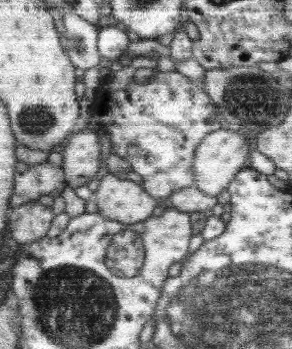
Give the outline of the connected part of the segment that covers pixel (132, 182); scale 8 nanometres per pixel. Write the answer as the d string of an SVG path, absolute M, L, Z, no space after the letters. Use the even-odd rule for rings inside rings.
M111 173L100 179L93 198L101 216L129 226L152 219L157 216L157 208L164 205L161 199L145 192L138 178L123 180Z

